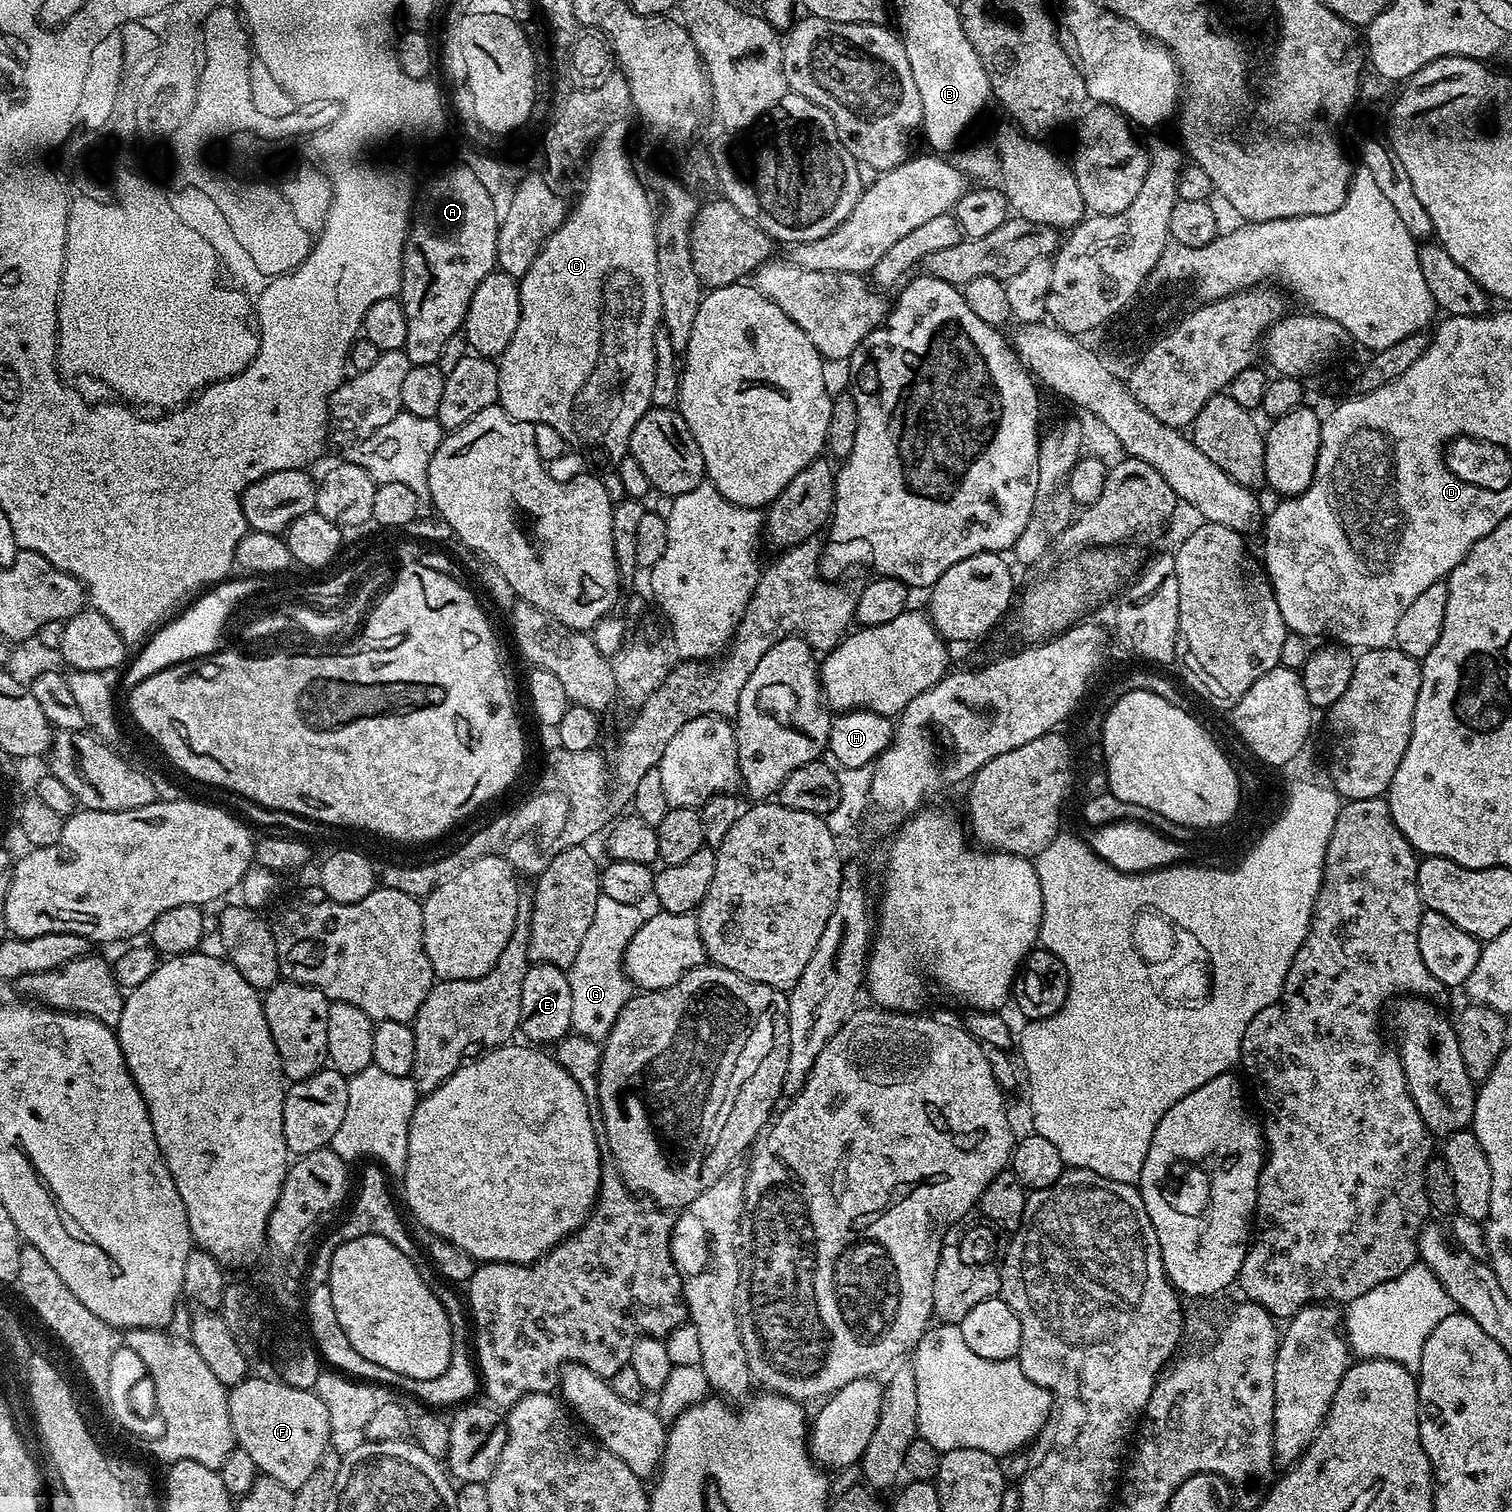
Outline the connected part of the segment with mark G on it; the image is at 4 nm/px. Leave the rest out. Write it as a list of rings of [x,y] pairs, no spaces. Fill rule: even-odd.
[[[602,894],[595,900],[590,930],[586,930],[586,938],[582,938],[582,946],[578,946],[574,962],[566,968],[570,986],[572,1032],[577,1037],[603,1041],[626,1002],[634,995],[633,985],[625,976],[622,965],[626,946],[640,929],[640,911],[635,904],[617,902]]]

